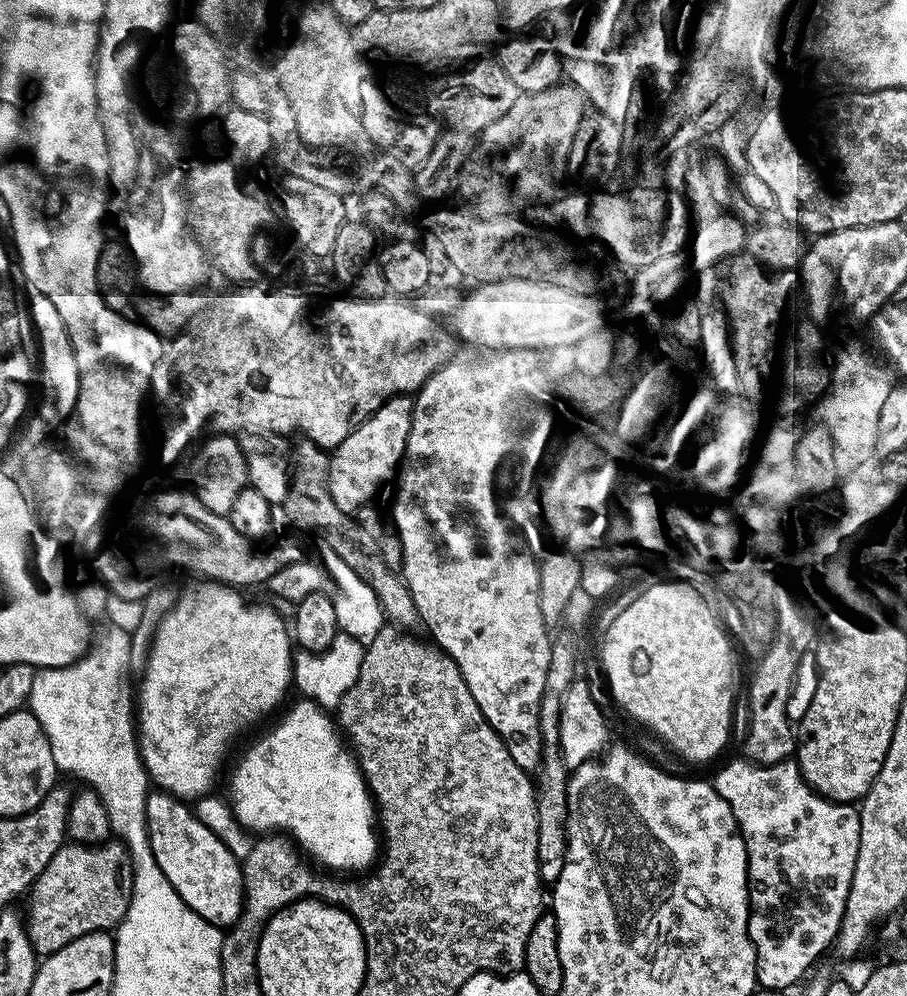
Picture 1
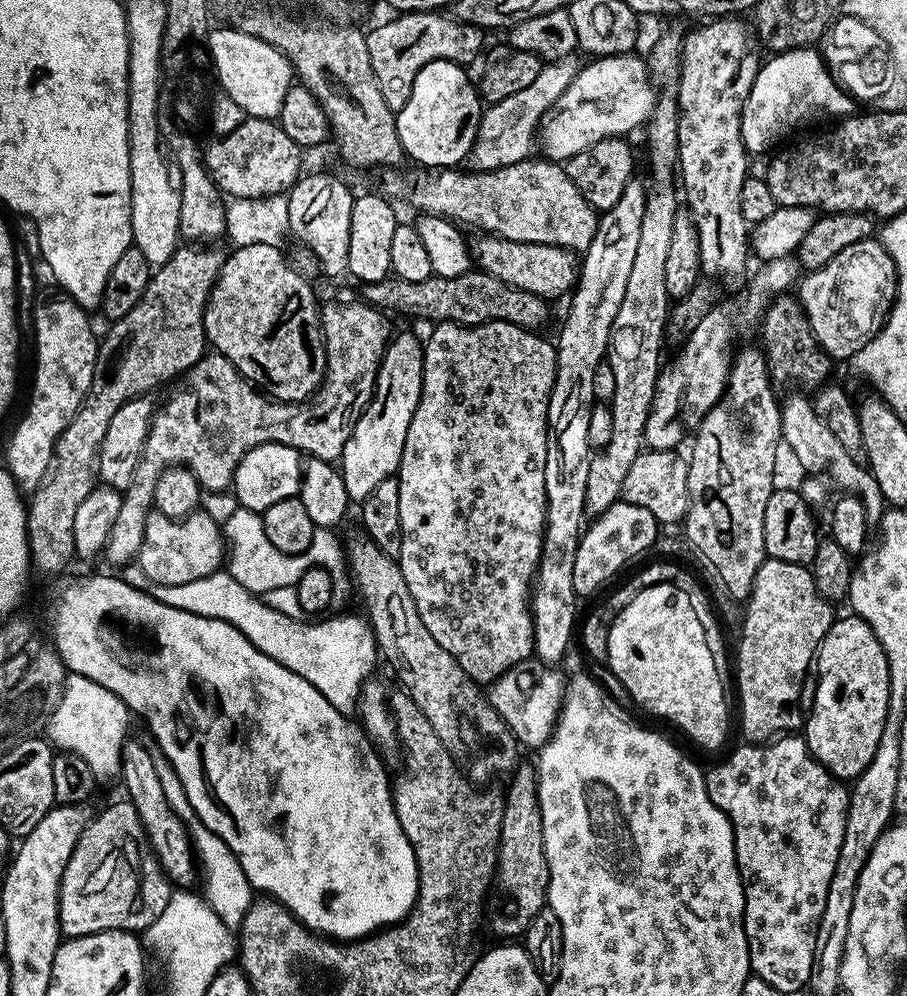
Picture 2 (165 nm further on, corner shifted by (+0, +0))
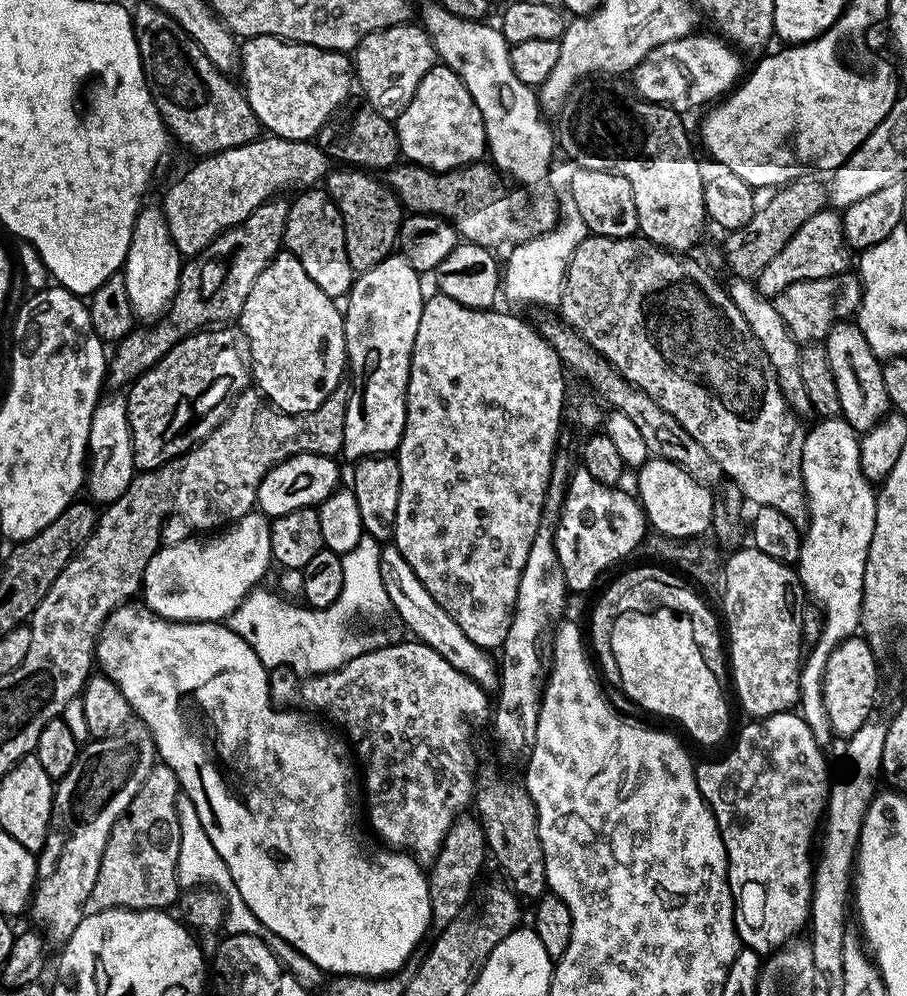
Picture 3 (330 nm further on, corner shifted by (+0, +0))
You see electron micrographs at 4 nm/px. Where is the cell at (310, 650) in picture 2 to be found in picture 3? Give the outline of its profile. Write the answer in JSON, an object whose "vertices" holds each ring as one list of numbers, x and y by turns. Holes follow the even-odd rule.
{"vertices":[[364,535,362,538,358,538,358,546,354,546,354,550,350,550,342,556,342,566,344,567,342,594,338,594,338,598,329,608,310,608,301,606,299,603,297,603,298,605,291,604,290,601,283,600,282,597,275,596,272,592,267,592,264,586,257,586,232,611,232,615,226,621,228,627,235,628,236,633,245,637,253,646,261,646,260,644,266,643,267,640,272,640,273,646,276,647,272,652,273,658,281,660,284,663,281,665,291,666,296,670,304,667,308,676,320,676,324,672,337,672,343,664,350,663,351,660,362,654,390,646,397,639,398,617,390,602,390,594,386,594,384,575,379,568,381,547,381,541]]}

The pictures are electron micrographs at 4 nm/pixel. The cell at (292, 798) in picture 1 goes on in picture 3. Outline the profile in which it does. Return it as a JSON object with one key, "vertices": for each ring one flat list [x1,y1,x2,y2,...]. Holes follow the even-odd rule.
{"vertices":[[125,602,114,609,104,622,104,628,96,640,95,663,99,671,109,676,120,687,120,693,138,717,139,723,152,731,159,759,174,770,180,783,180,791,197,811,198,820,206,837,218,850,222,861,229,867,234,885,238,888,246,904,257,916,258,922,264,924,269,933,284,939,305,955,325,973,336,976,370,976,383,978,389,974,401,971,400,967,412,956,412,951,420,944,420,939,427,934,432,924,432,903,428,889,428,876,420,863,407,852,389,850,387,847,375,848,364,841,362,823,362,808,356,805,356,788,358,792,358,768,354,763,353,753,347,743,336,748,336,740,327,736,318,725,304,716,299,716,296,710,281,711,272,706,268,712,268,720,260,721,264,708,260,703,266,700,265,685,269,683,269,669,264,669,260,656,255,647,249,644,245,637,239,636,235,628,228,627,224,622,201,620,185,622,182,620,166,620,156,615,151,607,143,603]]}

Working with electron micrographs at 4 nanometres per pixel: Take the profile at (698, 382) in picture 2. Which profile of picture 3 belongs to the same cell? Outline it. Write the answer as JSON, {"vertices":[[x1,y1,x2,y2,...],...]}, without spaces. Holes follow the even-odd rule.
{"vertices":[[823,210,803,223,792,238,786,243,780,254,771,259,770,264,760,272,758,291,761,296,775,298,794,282,803,280,821,280,849,271,848,255,850,249,844,241,844,221,836,210]]}

